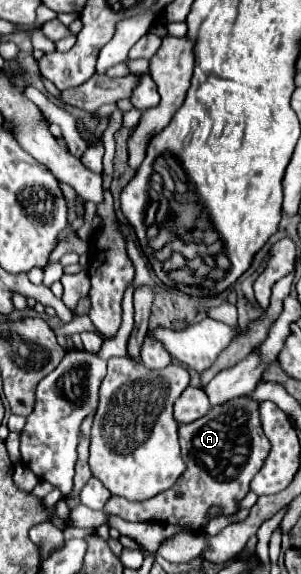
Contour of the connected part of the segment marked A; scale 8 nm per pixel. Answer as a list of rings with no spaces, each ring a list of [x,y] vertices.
[[[251,395],[235,397],[225,405],[213,407],[205,417],[181,425],[179,443],[187,471],[173,489],[145,499],[143,503],[131,503],[112,495],[103,511],[125,521],[189,525],[193,533],[199,533],[209,523],[207,513],[211,507],[219,507],[223,515],[235,515],[239,511],[239,503],[247,495],[251,479],[259,473],[271,451],[271,443],[265,437],[259,419],[259,401]]]

